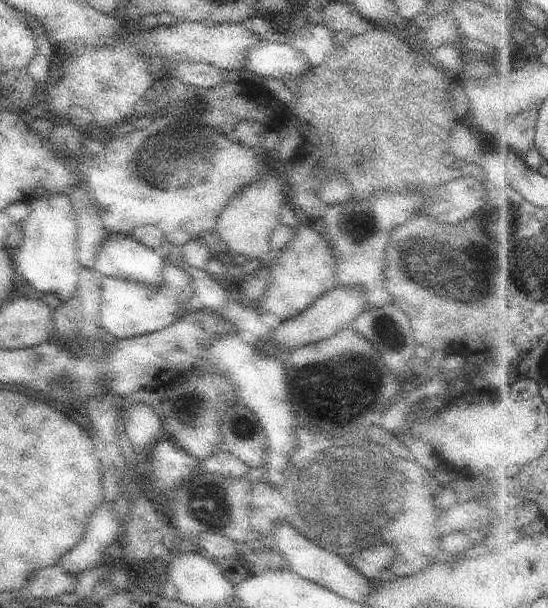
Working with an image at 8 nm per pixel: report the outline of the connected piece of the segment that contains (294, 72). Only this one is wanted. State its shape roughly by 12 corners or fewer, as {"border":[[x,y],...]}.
{"border":[[260,38],[244,68],[265,77],[302,79],[312,66],[293,45]]}

